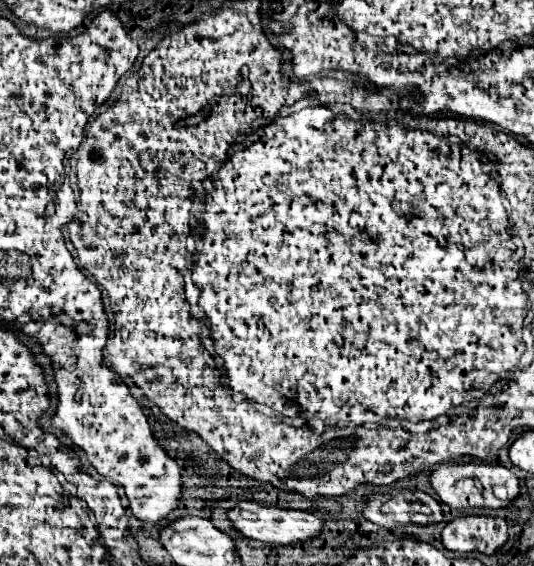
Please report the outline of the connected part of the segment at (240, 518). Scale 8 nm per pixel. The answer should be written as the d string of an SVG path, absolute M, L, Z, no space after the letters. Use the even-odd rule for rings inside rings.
M253 500L237 502L235 508L227 510L227 518L231 520L233 528L237 532L241 532L245 538L261 540L261 542L267 542L267 544L283 544L283 546L313 538L323 528L323 520L319 520L311 512L287 510L287 508L279 508L275 504L261 504L261 502L253 502Z

